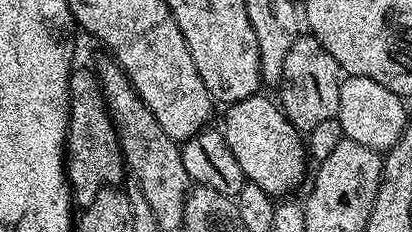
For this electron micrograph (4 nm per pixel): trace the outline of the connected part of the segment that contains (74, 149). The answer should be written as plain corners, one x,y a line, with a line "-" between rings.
74,69
70,72
70,120
66,126
64,158
70,193
79,208
89,207
92,201
96,201
96,195
105,187
123,182
122,140
119,139
118,130
110,119
102,86
93,70

